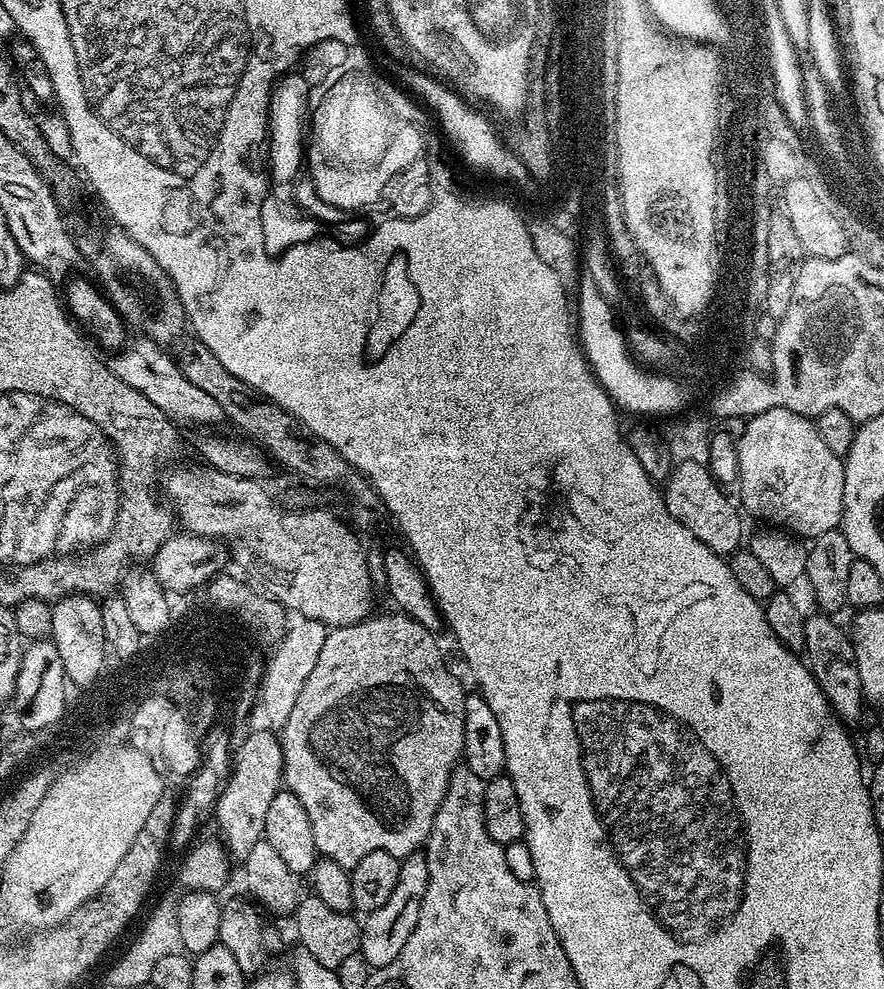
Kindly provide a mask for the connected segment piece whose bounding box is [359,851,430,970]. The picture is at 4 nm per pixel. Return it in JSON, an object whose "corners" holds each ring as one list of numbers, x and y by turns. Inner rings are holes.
{"corners":[[423,851,412,852,400,860,398,870,398,886,390,893,390,898,378,910,367,913,360,926,360,952,366,958,369,969,390,966,398,954,402,954,402,946,414,934,414,926,418,926,418,914,422,911,422,898,426,894,426,882,430,882,428,858]]}

